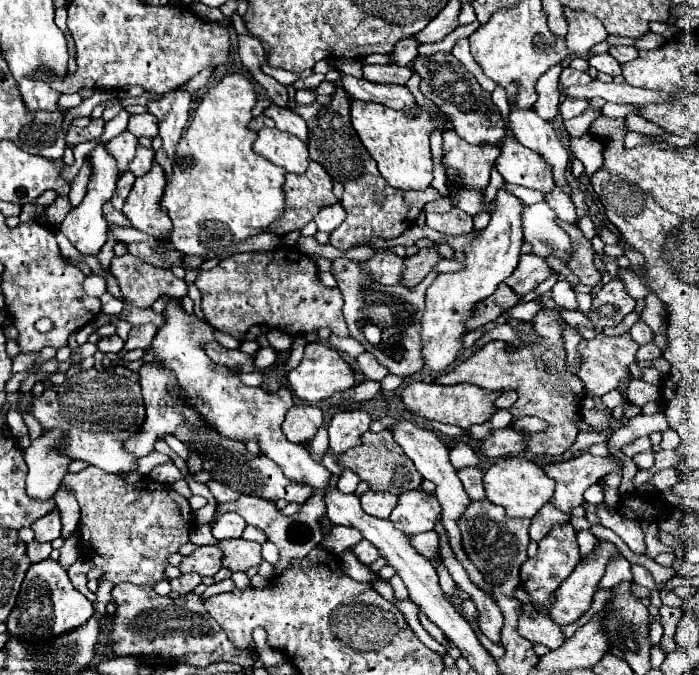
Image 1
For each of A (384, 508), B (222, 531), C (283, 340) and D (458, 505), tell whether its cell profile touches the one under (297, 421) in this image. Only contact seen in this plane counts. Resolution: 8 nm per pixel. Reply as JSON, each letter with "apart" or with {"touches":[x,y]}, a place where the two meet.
{"A":"apart","B":"apart","C":"apart","D":"apart"}

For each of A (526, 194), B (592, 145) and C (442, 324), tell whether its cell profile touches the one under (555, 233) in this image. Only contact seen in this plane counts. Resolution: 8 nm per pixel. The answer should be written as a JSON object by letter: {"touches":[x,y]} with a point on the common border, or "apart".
{"A":{"touches":[534,203]},"B":"apart","C":{"touches":[521,223]}}

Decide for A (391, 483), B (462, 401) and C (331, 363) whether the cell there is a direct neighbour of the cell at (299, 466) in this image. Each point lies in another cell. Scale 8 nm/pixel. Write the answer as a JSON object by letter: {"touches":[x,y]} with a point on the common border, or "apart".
{"A":{"touches":[326,468]},"B":"apart","C":{"touches":[291,390]}}

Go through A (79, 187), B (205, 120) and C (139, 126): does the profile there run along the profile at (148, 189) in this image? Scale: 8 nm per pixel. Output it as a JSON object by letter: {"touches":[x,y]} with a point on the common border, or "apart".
{"A":"apart","B":{"touches":[165,210]},"C":"apart"}

